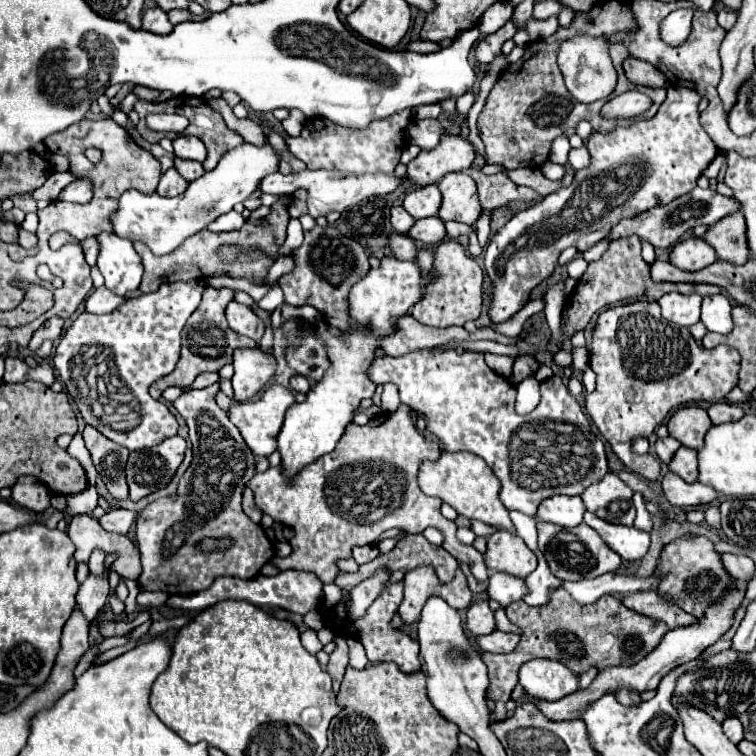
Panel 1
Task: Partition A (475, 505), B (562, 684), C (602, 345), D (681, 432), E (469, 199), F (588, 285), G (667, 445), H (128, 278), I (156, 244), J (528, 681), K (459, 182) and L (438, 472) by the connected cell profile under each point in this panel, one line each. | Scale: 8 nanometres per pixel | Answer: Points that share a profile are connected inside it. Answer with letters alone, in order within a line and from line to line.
A L
B J
C
D
E K
F
G
H
I

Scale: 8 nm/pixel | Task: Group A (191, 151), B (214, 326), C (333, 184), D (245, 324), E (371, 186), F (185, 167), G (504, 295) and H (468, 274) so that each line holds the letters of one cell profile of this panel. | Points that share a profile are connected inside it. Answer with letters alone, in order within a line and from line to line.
A
B
C E
D
F
G
H

